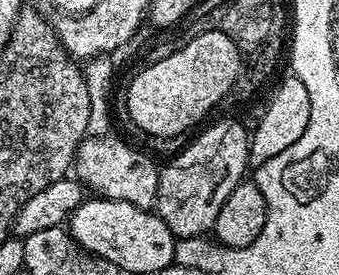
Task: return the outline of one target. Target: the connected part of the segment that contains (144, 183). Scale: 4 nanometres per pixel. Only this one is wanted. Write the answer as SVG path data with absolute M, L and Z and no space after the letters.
M115 134L105 136L87 135L74 155L72 165L73 175L79 184L90 188L95 197L108 200L123 200L137 208L147 210L154 208L158 197L159 165L154 165L153 155L145 156L138 148L133 148L133 143L121 140Z

